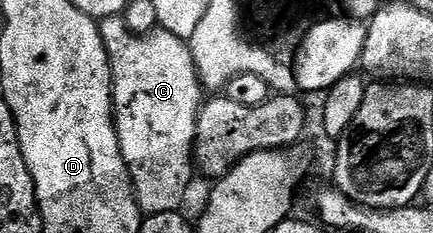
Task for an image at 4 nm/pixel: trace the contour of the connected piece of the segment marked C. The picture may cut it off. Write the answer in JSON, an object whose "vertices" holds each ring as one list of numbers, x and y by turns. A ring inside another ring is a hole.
{"vertices":[[121,16,101,18,100,28,114,80,114,126,122,158,134,182,134,198,146,215,179,212,186,201,190,180,196,177,194,140,198,113,204,104,204,88,193,65,192,51,187,42,161,27,153,33,130,33]]}

